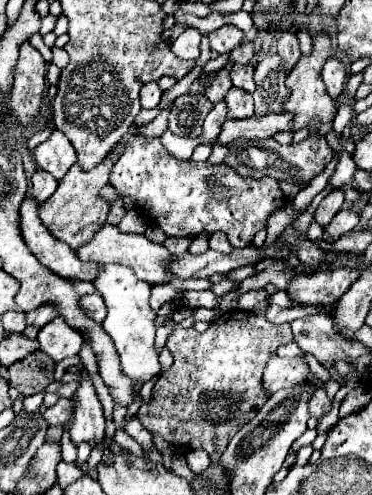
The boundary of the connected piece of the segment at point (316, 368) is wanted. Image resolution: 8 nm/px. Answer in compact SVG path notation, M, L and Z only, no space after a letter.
M306 354L306 361L308 362L310 371L317 376L323 384L331 379L329 371L327 371L313 356L308 356L308 354Z

